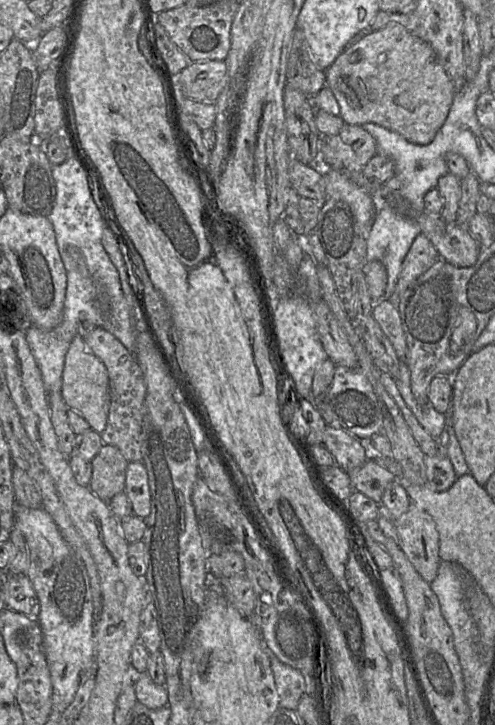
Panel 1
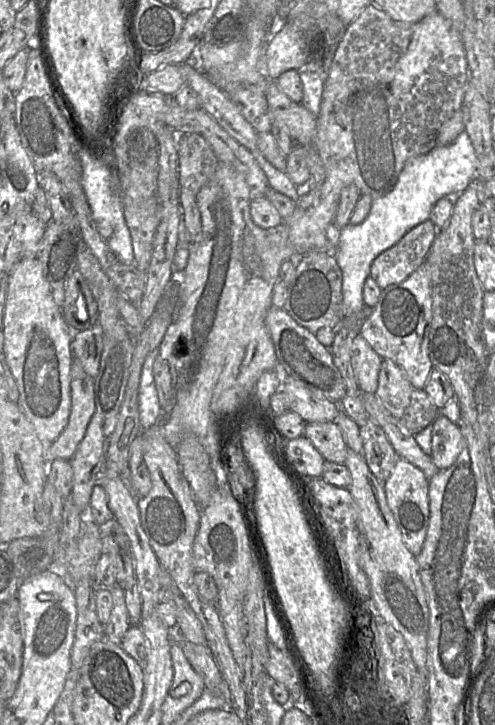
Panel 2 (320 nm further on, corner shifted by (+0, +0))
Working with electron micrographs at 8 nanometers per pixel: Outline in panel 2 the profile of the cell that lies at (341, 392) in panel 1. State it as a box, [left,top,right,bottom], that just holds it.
[265,306,349,404]

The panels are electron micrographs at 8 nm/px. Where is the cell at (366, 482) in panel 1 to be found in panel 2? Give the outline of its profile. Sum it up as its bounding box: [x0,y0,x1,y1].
[304,421,348,464]

